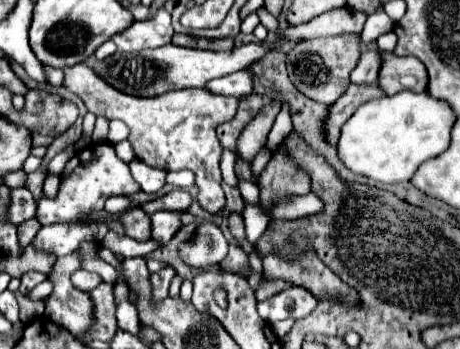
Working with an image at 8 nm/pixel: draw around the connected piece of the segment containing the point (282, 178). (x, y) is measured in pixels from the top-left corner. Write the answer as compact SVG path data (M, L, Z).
M277 151L275 157L267 163L265 171L261 173L259 189L261 189L263 209L271 209L273 205L291 195L309 193L311 185L309 185L309 175L297 169L297 165L293 165L293 161L283 151Z

